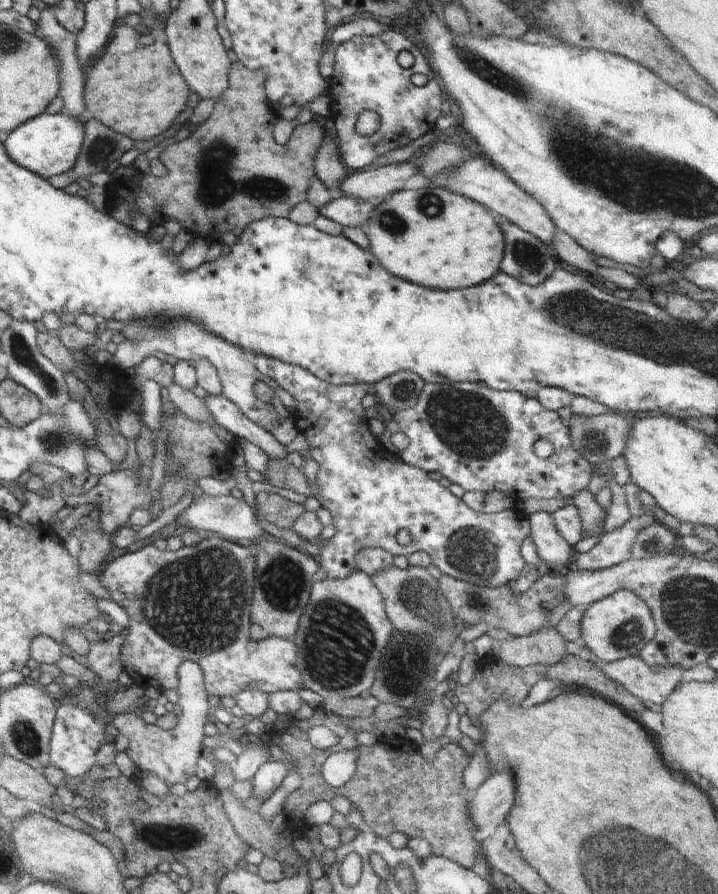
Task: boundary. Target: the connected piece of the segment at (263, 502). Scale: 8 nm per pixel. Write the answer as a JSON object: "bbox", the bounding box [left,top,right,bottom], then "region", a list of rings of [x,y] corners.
{"bbox":[254,491,305,529],"region":[[[260,491],[254,500],[256,516],[280,529],[293,528],[294,521],[305,511],[303,504],[286,499],[276,491]]]}

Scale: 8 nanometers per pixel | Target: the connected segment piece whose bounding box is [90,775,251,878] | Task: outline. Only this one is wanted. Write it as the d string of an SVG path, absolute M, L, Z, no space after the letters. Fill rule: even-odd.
M120 775L111 779L104 779L103 782L94 787L94 794L91 797L92 808L90 812L99 815L106 825L106 830L116 836L124 846L124 858L126 861L126 876L132 878L146 877L150 874L150 870L156 870L156 866L163 861L178 861L184 866L196 866L198 860L202 864L204 858L212 860L212 866L208 866L206 870L220 870L224 868L225 871L232 871L236 868L236 864L245 857L251 846L246 846L242 842L242 838L236 834L233 824L230 824L228 815L222 816L222 808L214 806L208 802L204 804L204 792L206 792L206 781L201 781L196 792L191 792L188 796L184 796L186 806L180 808L180 800L175 795L171 795L166 801L160 798L160 820L155 821L150 818L150 796L154 798L152 793L146 791L136 780L132 777ZM136 798L143 798L144 802L148 804L145 810L140 810L135 807ZM164 802L176 804L174 808L170 806L170 814L162 812ZM98 803L106 803L104 808L98 808ZM196 804L204 804L207 814L196 815ZM166 818L166 820L164 820Z

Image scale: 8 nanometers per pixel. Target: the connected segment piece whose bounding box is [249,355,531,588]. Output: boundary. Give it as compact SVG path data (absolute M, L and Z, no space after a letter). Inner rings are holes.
M249 355L249 359L264 376L275 380L280 388L294 398L296 410L290 415L294 428L298 433L302 433L306 442L312 446L310 454L318 462L316 498L321 506L330 512L332 526L336 528L336 534L332 538L319 541L314 546L314 552L320 556L319 566L325 571L327 578L344 578L356 571L356 554L369 546L379 546L394 557L407 557L417 550L424 550L430 555L431 563L438 566L438 570L444 575L486 588L498 588L508 582L514 583L522 572L528 570L520 554L522 542L531 533L529 515L524 509L515 505L498 514L474 512L461 498L452 494L448 487L432 480L427 472L406 464L400 455L386 449L370 432L370 426L366 422L362 398L371 392L368 384L333 385L312 376L311 372L295 364L280 362L264 355ZM400 530L406 530L410 534L410 542L406 546L401 546L396 540Z

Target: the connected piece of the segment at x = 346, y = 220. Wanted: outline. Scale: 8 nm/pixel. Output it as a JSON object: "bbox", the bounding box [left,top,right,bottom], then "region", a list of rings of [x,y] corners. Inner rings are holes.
{"bbox":[318,196,378,229],"region":[[[339,196],[318,209],[318,214],[341,224],[343,227],[364,229],[370,218],[370,212],[378,203],[364,202],[354,196]]]}

